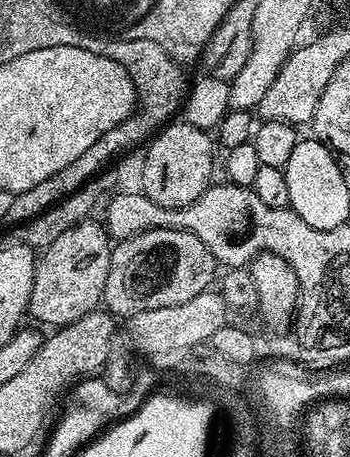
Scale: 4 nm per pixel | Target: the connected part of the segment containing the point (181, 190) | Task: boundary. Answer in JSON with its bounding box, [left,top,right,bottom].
[140,122,216,208]

